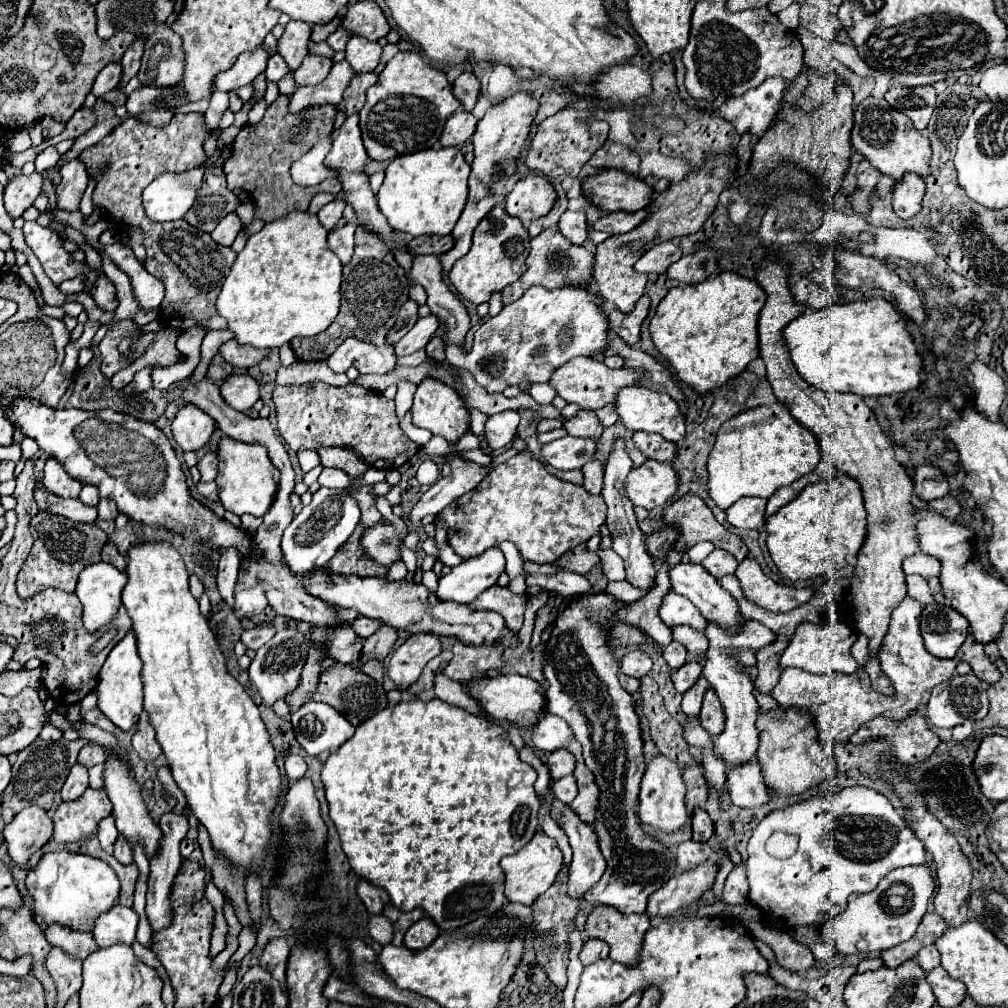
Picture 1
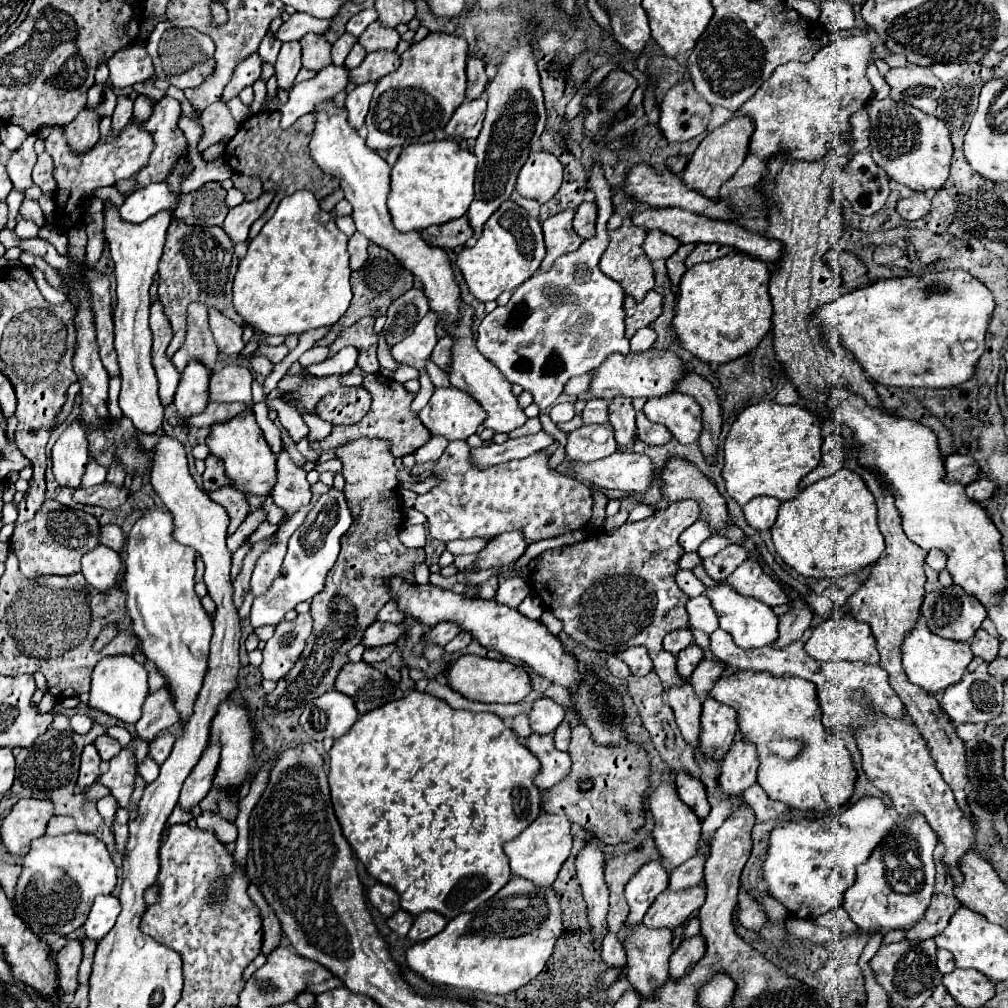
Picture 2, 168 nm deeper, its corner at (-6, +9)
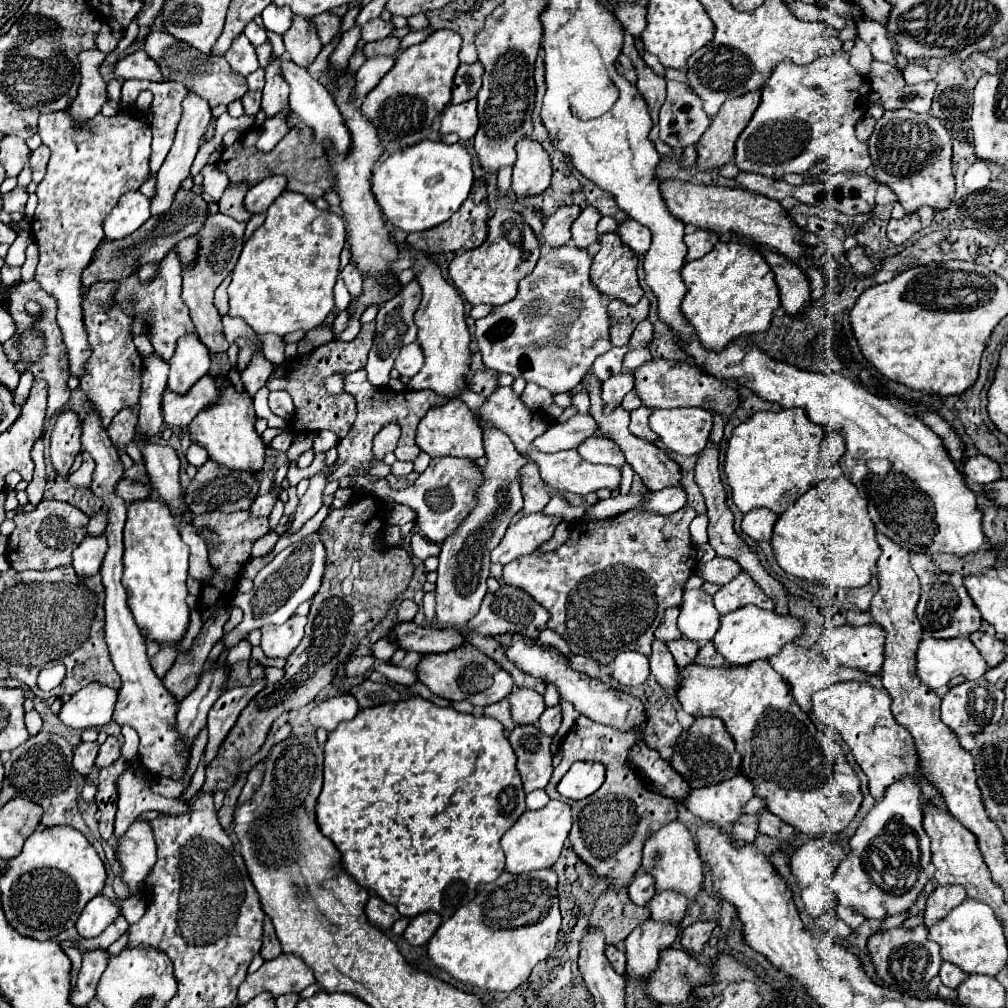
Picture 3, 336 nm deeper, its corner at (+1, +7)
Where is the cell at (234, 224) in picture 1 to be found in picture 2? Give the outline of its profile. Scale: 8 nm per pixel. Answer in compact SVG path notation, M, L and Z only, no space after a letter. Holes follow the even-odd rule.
M268 192L268 194L262 194L260 198L256 198L252 202L242 202L240 206L230 208L230 212L222 224L224 232L234 242L244 242L248 238L248 230L250 230L252 222L256 222L262 216L262 212L268 208L272 198L274 198L274 194Z

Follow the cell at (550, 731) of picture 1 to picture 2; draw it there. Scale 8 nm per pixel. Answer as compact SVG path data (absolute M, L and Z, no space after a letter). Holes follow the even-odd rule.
M540 698L534 702L530 712L530 728L536 734L552 734L566 716L566 708L556 704L552 698Z

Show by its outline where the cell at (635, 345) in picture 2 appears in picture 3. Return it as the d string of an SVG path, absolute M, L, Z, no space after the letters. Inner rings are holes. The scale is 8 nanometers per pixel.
M643 320L643 322L635 328L633 338L631 338L629 344L633 346L633 350L635 350L635 348L643 348L651 338L653 338L653 326L651 326L649 320Z

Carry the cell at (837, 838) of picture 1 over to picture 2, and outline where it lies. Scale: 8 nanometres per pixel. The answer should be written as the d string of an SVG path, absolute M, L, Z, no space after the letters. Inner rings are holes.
M862 796L848 810L838 814L838 818L834 814L828 814L822 818L796 818L776 822L772 834L768 836L768 852L762 864L768 894L800 918L816 918L830 912L834 906L842 904L844 890L848 890L848 886L852 886L854 882L856 866L868 862L872 850L880 846L880 842L898 826L898 822L900 820L892 816L892 810L878 796Z

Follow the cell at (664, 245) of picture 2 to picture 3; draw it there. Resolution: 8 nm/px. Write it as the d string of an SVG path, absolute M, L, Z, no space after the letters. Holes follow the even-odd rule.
M627 218L625 222L621 222L617 226L617 234L621 236L621 240L631 246L637 254L645 254L647 248L651 246L651 232L649 228L645 228L643 224L639 224L637 220Z

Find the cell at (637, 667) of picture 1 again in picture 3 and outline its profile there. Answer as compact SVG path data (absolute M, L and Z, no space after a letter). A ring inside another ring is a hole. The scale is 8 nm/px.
M621 652L611 664L613 680L621 686L639 686L645 682L649 672L649 658L639 652Z

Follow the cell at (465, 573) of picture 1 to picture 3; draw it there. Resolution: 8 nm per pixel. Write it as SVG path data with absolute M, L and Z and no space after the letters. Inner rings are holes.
M545 512L525 514L513 526L509 526L501 544L491 552L491 562L509 564L523 554L533 554L541 544L551 540L555 528L561 522L563 518L547 516Z

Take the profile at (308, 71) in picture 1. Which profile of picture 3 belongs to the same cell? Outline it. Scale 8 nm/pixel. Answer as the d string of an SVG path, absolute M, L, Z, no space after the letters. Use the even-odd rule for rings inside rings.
M293 16L291 28L285 32L283 42L289 58L303 68L307 68L323 48L315 24L301 16Z

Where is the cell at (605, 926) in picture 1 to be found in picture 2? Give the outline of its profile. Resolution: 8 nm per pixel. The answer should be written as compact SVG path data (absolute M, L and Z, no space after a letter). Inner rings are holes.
M622 924L618 930L618 936L622 938L622 946L626 950L626 978L628 982L642 994L642 996L652 996L656 988L660 988L668 980L668 958L674 952L670 948L672 934L670 930L652 930L648 926L630 926Z

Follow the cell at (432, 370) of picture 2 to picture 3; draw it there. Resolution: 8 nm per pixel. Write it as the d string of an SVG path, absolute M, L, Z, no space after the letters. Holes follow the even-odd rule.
M463 392L461 400L469 406L469 410L475 416L477 426L483 430L487 464L481 470L485 480L481 488L477 488L477 504L473 512L469 512L469 516L459 524L457 532L445 538L445 542L441 544L439 568L437 568L439 578L437 578L437 590L435 590L439 628L461 628L477 614L477 608L481 606L481 600L487 594L485 580L489 578L489 554L503 540L511 518L523 510L519 470L525 464L525 458L519 456L509 436L505 436L501 430L493 428L481 418L481 406L485 404L487 398L475 392Z

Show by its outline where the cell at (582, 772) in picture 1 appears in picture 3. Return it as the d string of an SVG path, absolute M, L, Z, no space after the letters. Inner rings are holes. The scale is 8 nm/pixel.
M581 716L571 728L571 732L565 736L561 744L563 758L559 766L553 770L549 784L545 786L545 792L549 798L563 800L571 806L573 828L571 828L569 840L571 840L573 852L577 852L577 856L589 868L593 868L595 876L607 878L609 888L615 888L615 890L625 888L635 878L637 870L641 868L643 844L651 836L651 832L661 830L665 824L677 818L677 802L673 798L665 798L655 792L649 792L643 780L627 764L629 748L635 742L637 742L637 736L633 732L617 732L609 726L589 720L587 716ZM577 760L595 760L607 766L607 782L603 782L603 786L593 796L579 802L563 798L557 792L559 780Z

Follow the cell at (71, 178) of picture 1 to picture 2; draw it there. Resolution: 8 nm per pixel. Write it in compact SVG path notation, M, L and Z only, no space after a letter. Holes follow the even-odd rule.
M82 110L74 118L74 122L70 122L68 126L62 128L68 146L76 154L86 154L98 142L98 122L100 122L100 118L96 112Z

